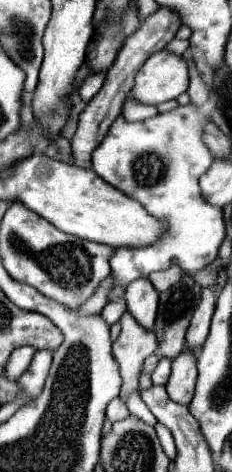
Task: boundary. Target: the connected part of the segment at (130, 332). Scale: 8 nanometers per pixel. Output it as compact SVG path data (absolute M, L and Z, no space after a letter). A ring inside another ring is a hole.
M126 313L126 321L122 319L122 331L118 339L112 343L112 355L120 367L122 389L120 399L126 403L130 393L140 391L140 373L144 359L158 349L158 341L154 333L144 331L130 313Z

